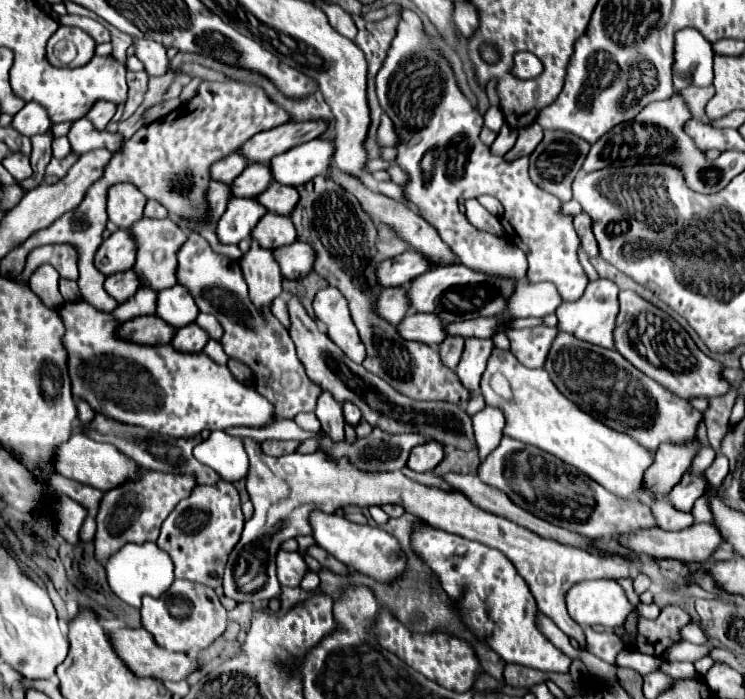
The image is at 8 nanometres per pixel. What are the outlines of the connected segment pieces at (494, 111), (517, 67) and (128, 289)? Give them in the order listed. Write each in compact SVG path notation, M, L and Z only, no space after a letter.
M490 107L490 109L486 111L486 115L484 115L484 127L488 127L490 131L494 129L494 131L498 133L498 131L500 131L500 127L504 125L504 121L500 123L500 119L502 119L500 109L498 109L498 107Z
M516 53L514 55L514 73L520 79L530 79L540 73L540 61L532 53Z
M132 269L124 271L124 273L108 275L106 281L104 281L104 289L118 303L124 303L126 299L130 299L138 291L138 287L140 287L140 283L138 283L138 279L136 279L136 275L134 275Z

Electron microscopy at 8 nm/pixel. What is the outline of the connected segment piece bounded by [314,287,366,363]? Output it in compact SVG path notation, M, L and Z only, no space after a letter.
M326 287L316 293L314 297L314 311L316 317L326 323L328 327L328 337L354 361L362 363L364 361L364 345L360 343L358 331L352 323L350 311L348 311L348 301L336 287Z

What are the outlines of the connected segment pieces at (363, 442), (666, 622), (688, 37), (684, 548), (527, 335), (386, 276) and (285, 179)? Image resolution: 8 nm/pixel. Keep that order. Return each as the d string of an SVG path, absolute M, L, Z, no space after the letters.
M374 429L368 437L358 439L354 445L332 443L324 431L320 433L324 441L324 449L332 455L332 459L338 459L342 455L348 455L352 465L372 471L372 469L388 469L398 471L406 465L408 453L416 445L424 445L424 435L418 433L402 433L402 435L388 435L380 429Z
M666 607L662 609L660 617L654 621L648 621L640 617L638 621L638 639L634 647L642 653L662 655L664 649L676 641L680 641L680 627L684 623L690 623L690 615L682 611L680 607Z
M686 27L684 31L676 31L672 65L674 89L712 85L712 57L712 45L696 29Z
M694 523L692 527L682 531L664 531L660 527L644 527L644 531L638 531L632 535L616 535L614 539L620 539L620 543L628 543L628 547L632 547L632 551L640 551L640 555L656 557L656 559L676 559L676 561L710 559L712 551L722 543L722 537L712 523Z
M538 325L532 329L508 329L506 335L510 339L510 351L522 365L544 367L546 355L558 335L558 329Z
M404 251L402 255L386 259L378 265L376 281L380 283L380 287L402 287L422 275L426 269L430 269L430 263L422 255Z
M312 139L304 145L292 147L286 153L280 153L270 159L268 165L272 167L272 179L276 183L292 187L304 185L308 179L322 175L326 171L332 153L332 143L322 139Z

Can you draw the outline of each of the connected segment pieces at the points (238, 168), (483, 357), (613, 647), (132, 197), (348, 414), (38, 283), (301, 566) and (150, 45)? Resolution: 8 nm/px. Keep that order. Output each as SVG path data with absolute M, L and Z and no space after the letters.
M232 153L232 155L220 159L220 161L216 161L212 165L212 171L210 171L212 181L220 181L220 183L228 183L230 185L242 173L242 169L246 165L248 165L248 161L240 153Z
M468 339L464 341L464 351L460 357L460 363L456 367L456 375L460 383L474 395L480 391L480 377L486 369L486 361L492 351L490 339Z
M590 627L586 629L586 641L588 641L588 651L610 665L614 663L616 653L622 649L622 639L616 633L596 633Z
M116 183L108 189L106 213L112 223L120 229L130 229L134 221L142 217L142 209L146 205L146 197L132 187L132 183Z
M344 403L344 419L346 419L348 425L356 427L360 423L360 419L362 419L360 409L356 405L352 405L352 403Z
M40 265L40 267L32 273L28 285L30 285L32 291L36 291L36 295L38 295L48 307L60 309L60 307L64 305L64 299L62 299L60 291L58 291L58 279L60 279L60 275L58 275L58 271L56 271L52 265Z
M278 551L276 565L278 565L278 581L284 587L298 587L304 575L308 573L308 565L300 553Z
M132 39L136 57L144 63L148 75L164 75L168 71L166 47L152 39Z

